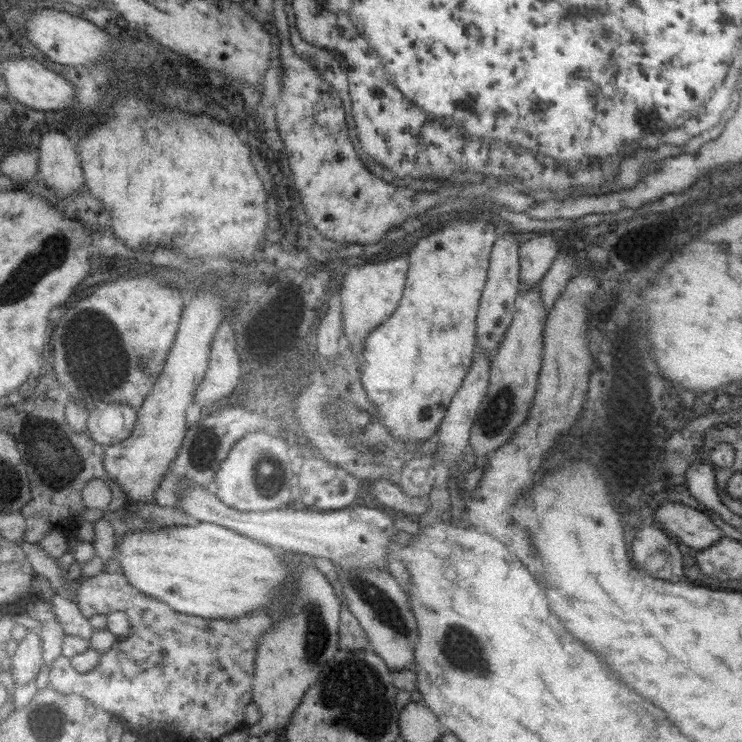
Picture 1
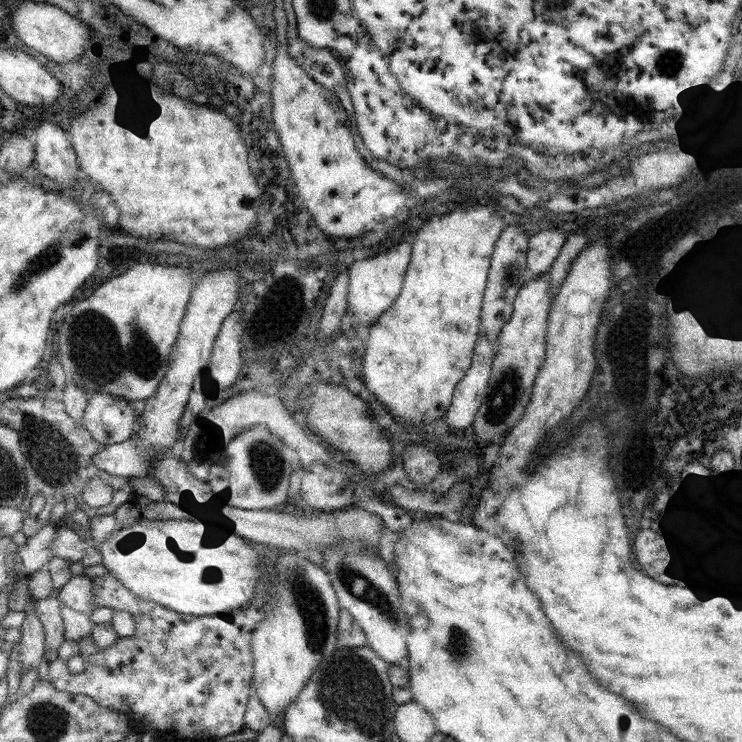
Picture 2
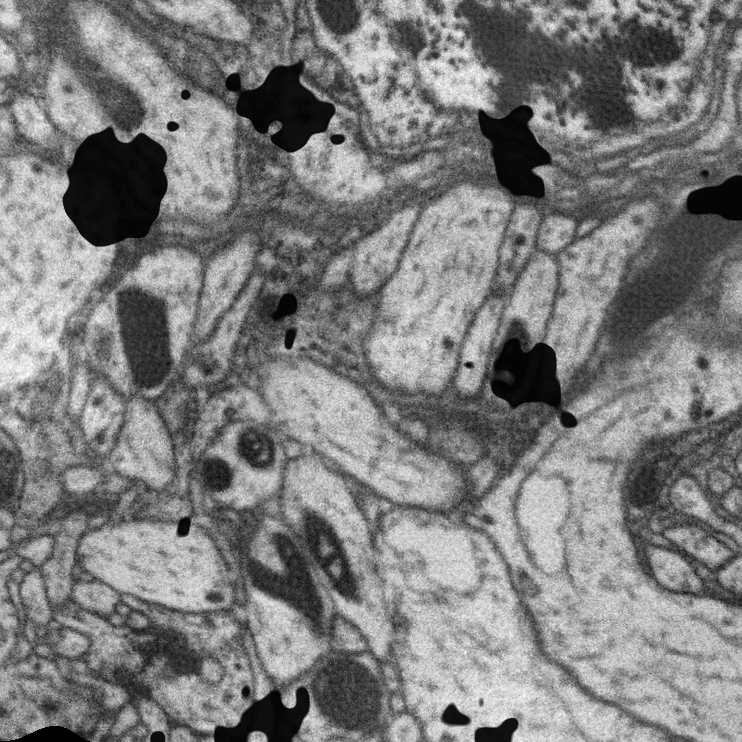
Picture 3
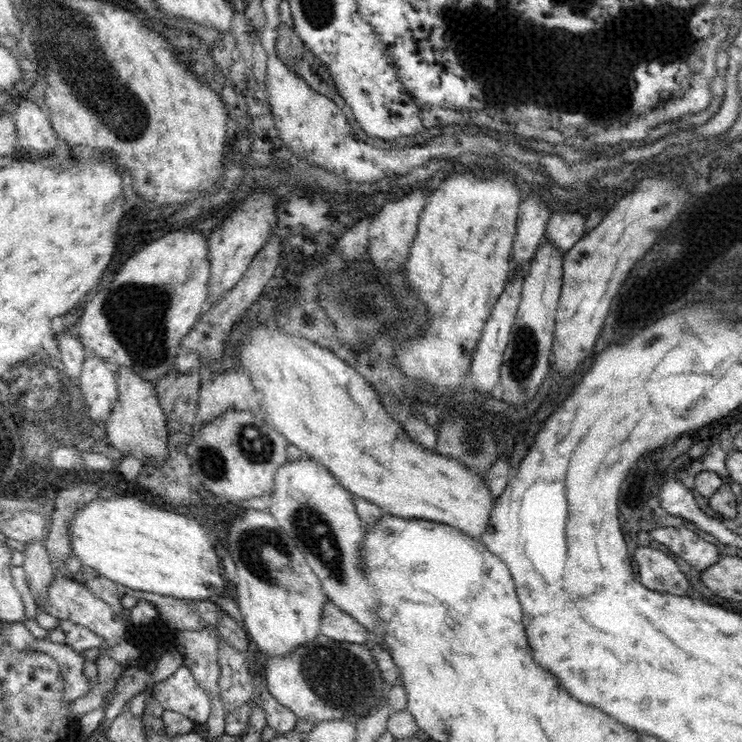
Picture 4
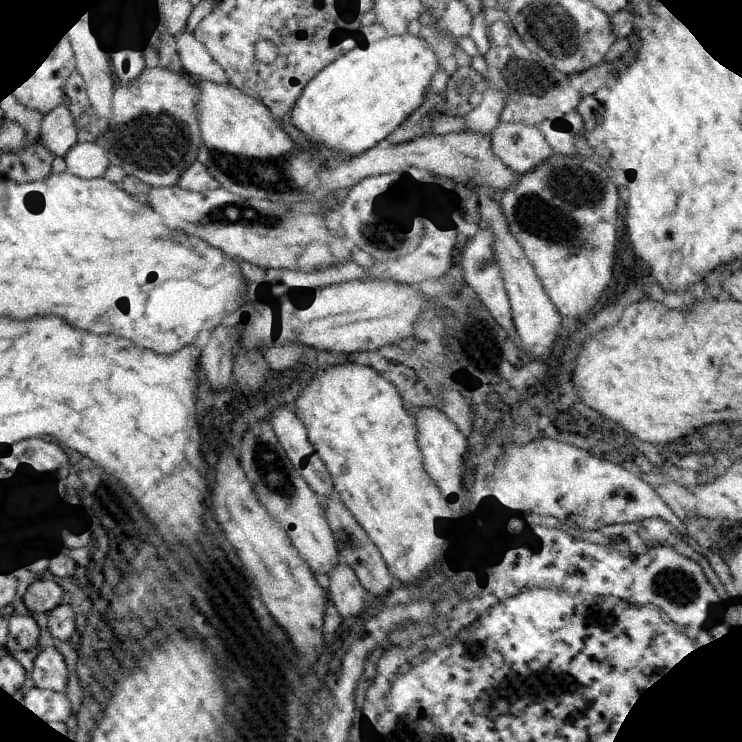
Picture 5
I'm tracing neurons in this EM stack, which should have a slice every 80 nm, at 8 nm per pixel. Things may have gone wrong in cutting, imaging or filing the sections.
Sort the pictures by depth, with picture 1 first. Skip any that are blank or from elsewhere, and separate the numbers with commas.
1, 2, 5, 3, 4

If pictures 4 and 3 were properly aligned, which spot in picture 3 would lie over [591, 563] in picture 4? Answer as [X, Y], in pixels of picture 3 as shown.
[598, 562]

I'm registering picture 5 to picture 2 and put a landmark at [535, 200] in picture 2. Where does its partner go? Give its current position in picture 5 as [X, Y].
[386, 607]

